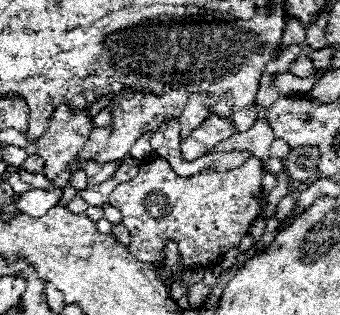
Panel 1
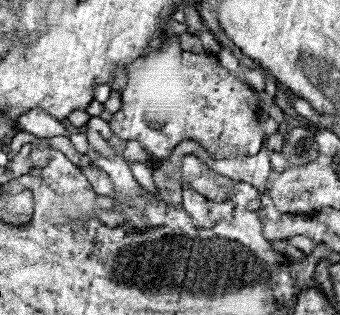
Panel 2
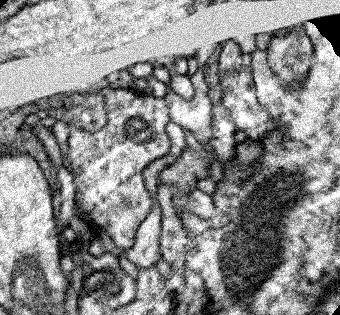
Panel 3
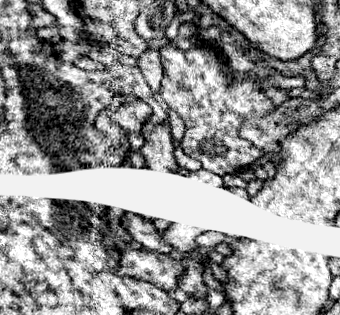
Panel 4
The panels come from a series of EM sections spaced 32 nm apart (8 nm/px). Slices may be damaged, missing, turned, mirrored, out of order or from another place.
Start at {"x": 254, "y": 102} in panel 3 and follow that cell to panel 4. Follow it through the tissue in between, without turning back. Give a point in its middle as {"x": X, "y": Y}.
{"x": 159, "y": 269}

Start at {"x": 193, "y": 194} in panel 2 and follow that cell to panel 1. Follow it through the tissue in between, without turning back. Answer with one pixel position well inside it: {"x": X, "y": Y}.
{"x": 192, "y": 115}

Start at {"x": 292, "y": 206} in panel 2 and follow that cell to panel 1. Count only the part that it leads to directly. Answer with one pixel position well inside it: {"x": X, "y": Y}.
{"x": 296, "y": 120}

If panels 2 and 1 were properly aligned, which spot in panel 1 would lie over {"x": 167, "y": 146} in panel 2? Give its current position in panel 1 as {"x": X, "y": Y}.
{"x": 166, "y": 171}

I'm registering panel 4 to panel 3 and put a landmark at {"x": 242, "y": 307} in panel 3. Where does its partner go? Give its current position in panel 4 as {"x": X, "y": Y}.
{"x": 23, "y": 66}

